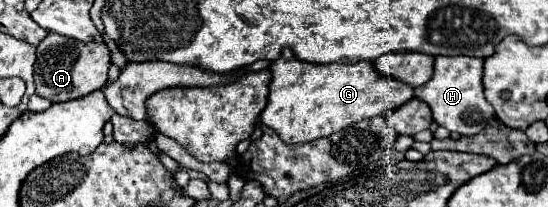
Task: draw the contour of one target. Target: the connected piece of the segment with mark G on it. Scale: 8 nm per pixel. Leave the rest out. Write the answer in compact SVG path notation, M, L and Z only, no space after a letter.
M283 49L283 55L273 61L269 69L273 79L269 83L269 99L261 113L261 123L271 127L287 145L329 137L351 123L385 115L413 99L413 89L381 75L369 61L353 65L311 65L297 59L291 49Z

